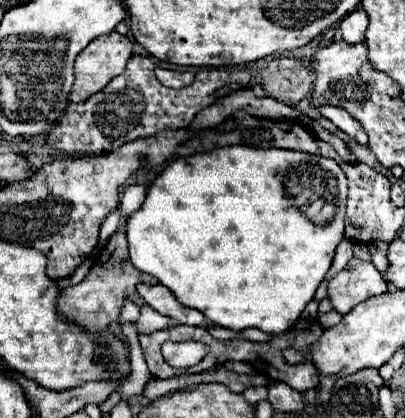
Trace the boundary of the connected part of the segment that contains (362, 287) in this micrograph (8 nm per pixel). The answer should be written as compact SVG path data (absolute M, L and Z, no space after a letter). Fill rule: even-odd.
M352 258L348 266L342 272L338 272L328 284L332 308L340 314L348 314L360 302L372 296L380 296L386 290L388 284L384 276L376 270L376 266L360 258Z

